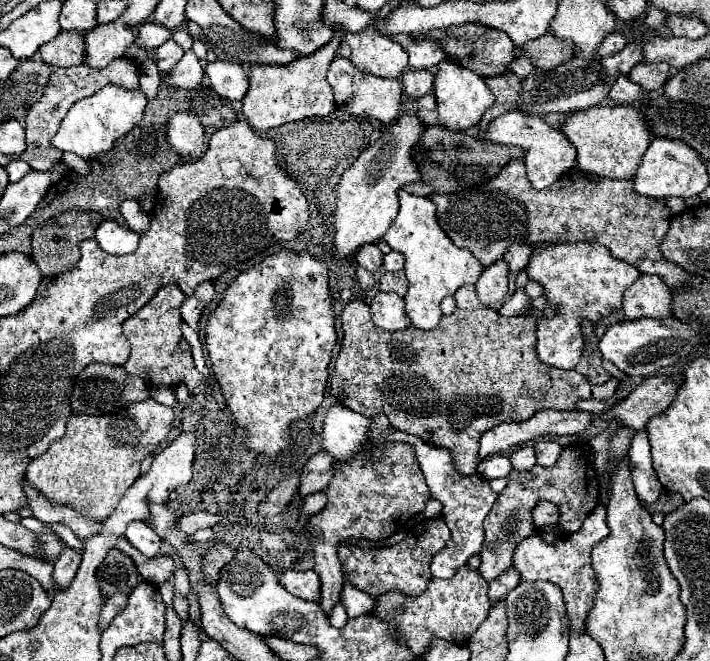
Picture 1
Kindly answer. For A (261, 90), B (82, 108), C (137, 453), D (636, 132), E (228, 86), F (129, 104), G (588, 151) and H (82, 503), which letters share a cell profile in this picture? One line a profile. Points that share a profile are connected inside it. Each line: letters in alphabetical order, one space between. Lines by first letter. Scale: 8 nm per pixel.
A
B F
C H
D G
E

